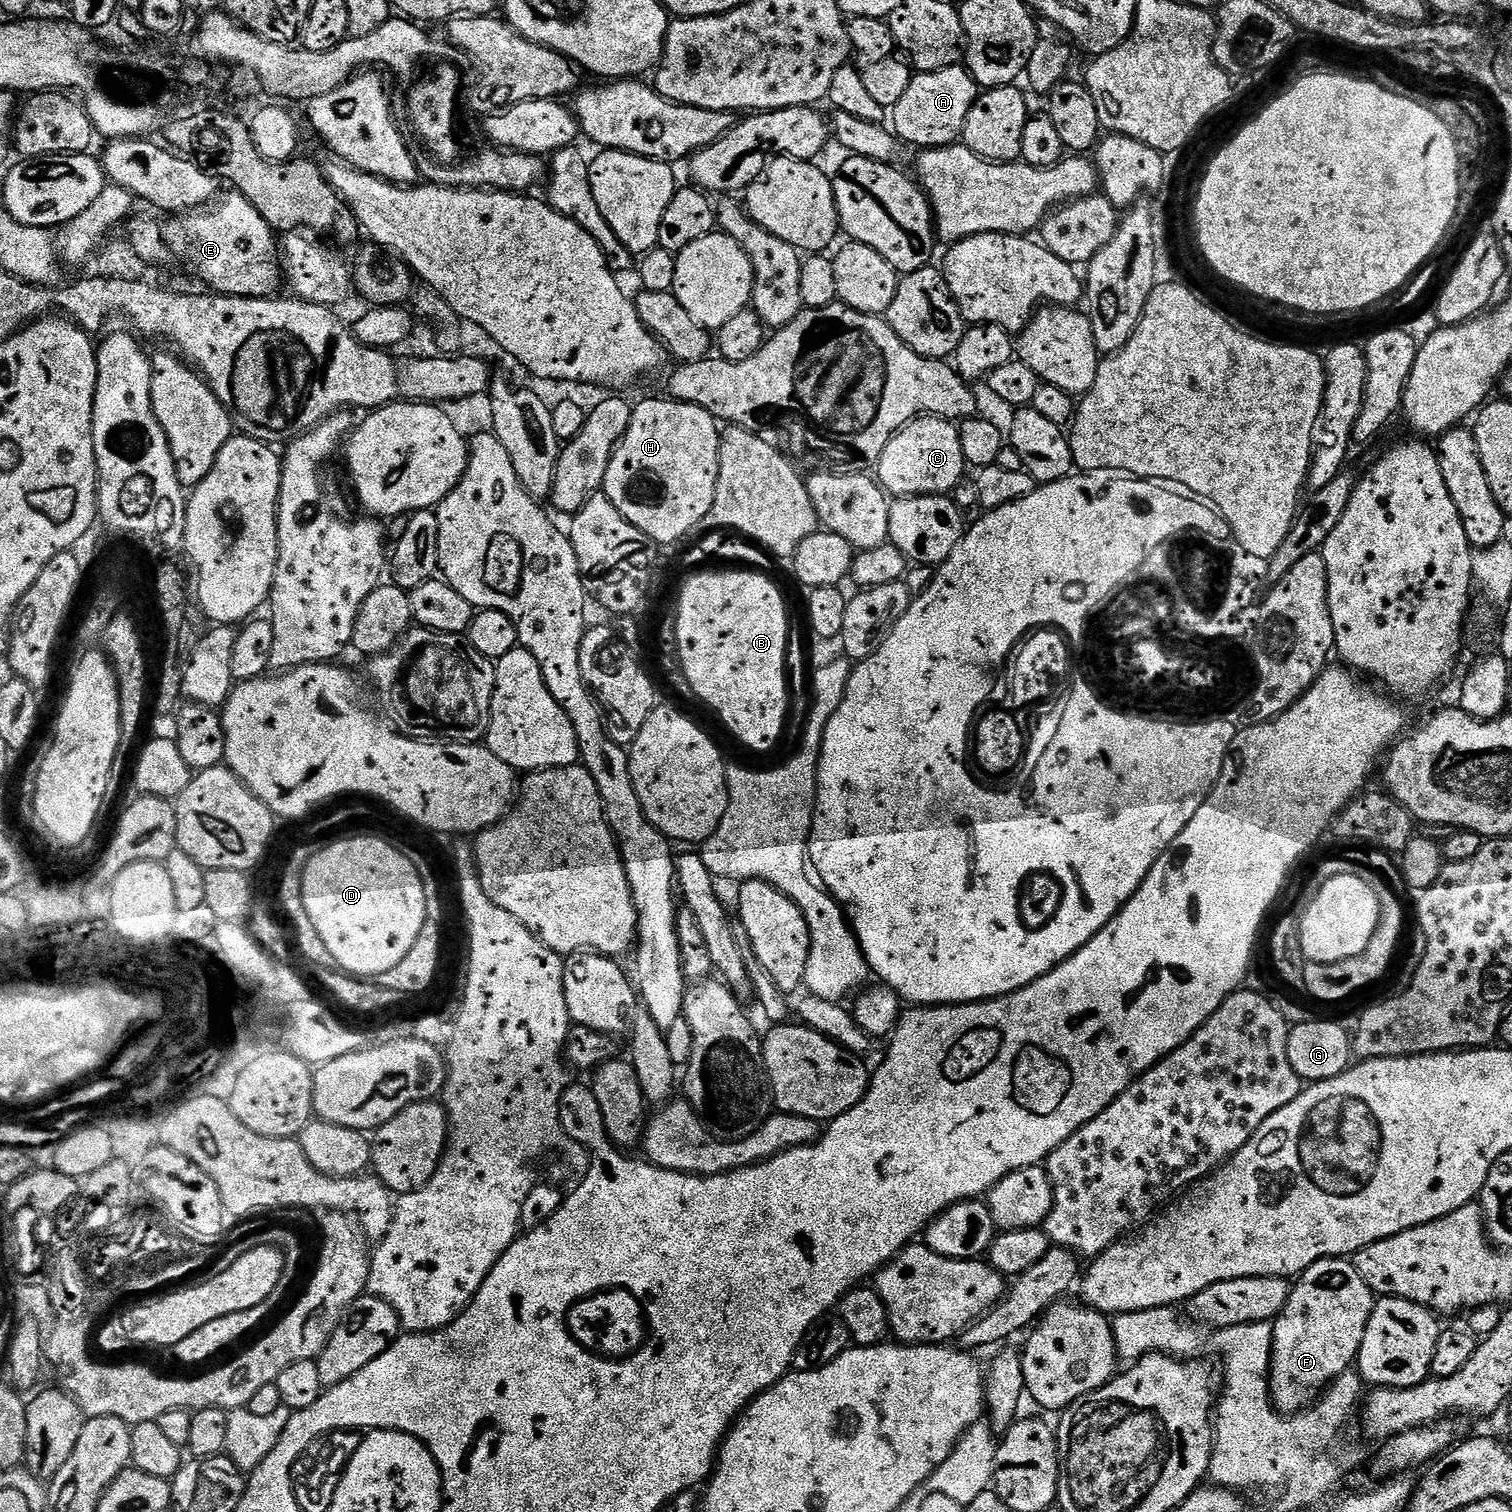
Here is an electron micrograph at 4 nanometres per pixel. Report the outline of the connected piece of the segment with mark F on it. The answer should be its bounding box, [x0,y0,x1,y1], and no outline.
[1268,1259,1374,1412]

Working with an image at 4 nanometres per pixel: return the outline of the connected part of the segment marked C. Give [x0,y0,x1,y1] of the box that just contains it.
[874,415,966,498]

